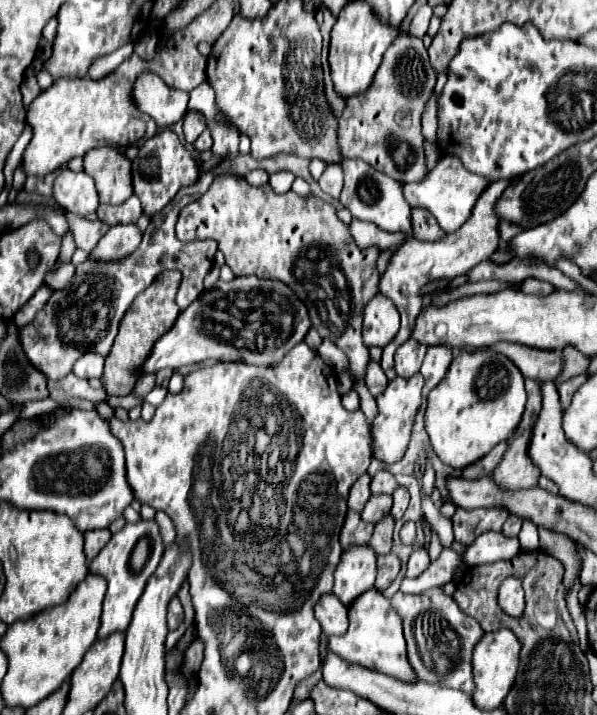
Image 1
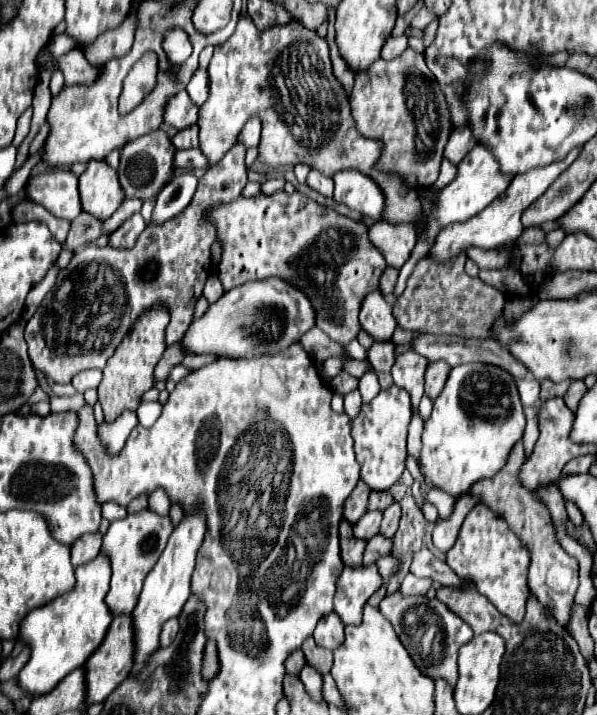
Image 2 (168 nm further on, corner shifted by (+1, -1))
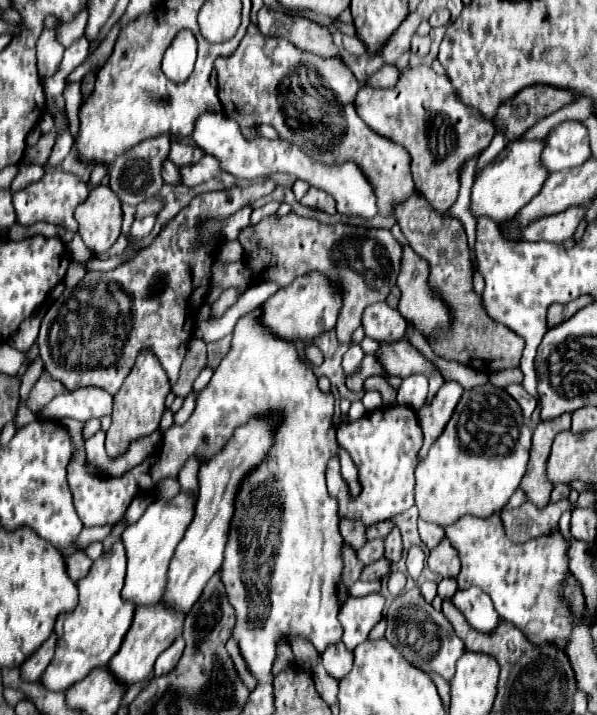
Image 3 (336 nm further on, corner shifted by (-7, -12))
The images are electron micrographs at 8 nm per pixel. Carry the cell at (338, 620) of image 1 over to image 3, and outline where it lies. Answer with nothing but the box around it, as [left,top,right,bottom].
[321,642,353,682]

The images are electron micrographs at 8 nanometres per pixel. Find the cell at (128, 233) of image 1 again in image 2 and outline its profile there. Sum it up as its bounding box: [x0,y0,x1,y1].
[109,213,145,247]

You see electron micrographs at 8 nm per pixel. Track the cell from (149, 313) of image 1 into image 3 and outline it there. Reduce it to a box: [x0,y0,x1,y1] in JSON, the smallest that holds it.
[105,352,171,458]

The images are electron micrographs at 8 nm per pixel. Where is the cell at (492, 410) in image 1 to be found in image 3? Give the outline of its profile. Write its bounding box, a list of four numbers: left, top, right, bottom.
[415,384,531,526]

